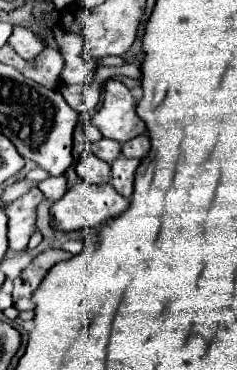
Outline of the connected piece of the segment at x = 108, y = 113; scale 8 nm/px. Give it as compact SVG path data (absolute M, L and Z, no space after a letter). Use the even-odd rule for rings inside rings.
M115 79L107 81L103 103L95 111L91 123L103 133L103 137L119 143L125 143L147 131L145 123L137 115L137 99L121 81Z

